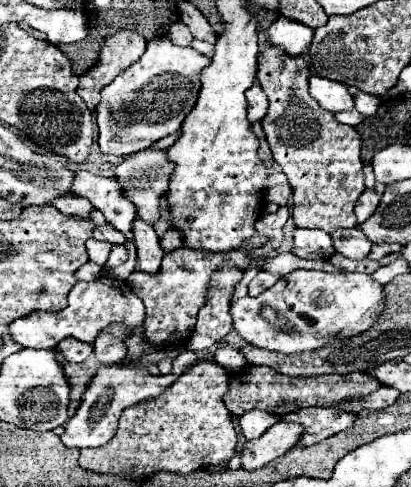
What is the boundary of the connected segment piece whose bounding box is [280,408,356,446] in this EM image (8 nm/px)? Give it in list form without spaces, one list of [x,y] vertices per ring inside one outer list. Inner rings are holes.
[[[304,408],[298,412],[290,412],[280,416],[282,422],[292,422],[304,426],[304,434],[300,436],[300,444],[312,446],[318,444],[332,434],[338,434],[356,420],[356,414],[336,410],[336,408]]]

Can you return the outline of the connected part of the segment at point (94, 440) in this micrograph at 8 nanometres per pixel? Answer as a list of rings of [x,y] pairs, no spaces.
[[[114,364],[114,366],[102,366],[96,376],[92,378],[88,390],[82,396],[82,404],[78,412],[66,422],[66,432],[60,436],[66,448],[94,448],[94,446],[104,446],[118,428],[118,418],[124,408],[140,404],[142,400],[156,398],[160,396],[166,388],[172,384],[166,382],[150,382],[150,374],[146,370],[140,370],[132,364]]]

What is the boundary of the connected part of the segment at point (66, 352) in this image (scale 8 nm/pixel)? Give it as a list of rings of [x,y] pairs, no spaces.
[[[70,336],[58,344],[58,350],[68,362],[84,362],[92,354],[92,344],[82,344],[80,340],[74,340]]]

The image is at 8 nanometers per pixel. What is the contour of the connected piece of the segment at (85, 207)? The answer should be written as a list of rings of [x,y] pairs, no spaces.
[[[66,196],[54,198],[52,204],[60,212],[64,212],[68,216],[84,216],[84,218],[88,218],[90,210],[92,210],[92,204],[88,200],[66,200]]]

